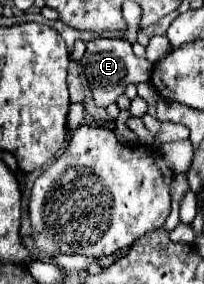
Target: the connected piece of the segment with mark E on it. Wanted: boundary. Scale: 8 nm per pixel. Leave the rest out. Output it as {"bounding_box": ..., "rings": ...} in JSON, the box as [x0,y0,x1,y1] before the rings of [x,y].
{"bounding_box":[80,38,152,106],"rings":[[[94,38],[86,44],[86,52],[80,60],[84,74],[88,78],[88,84],[92,88],[92,96],[96,106],[108,106],[116,102],[120,94],[124,94],[124,88],[128,84],[138,84],[138,82],[148,82],[150,80],[150,70],[152,64],[148,60],[136,58],[132,52],[132,44],[128,40],[120,38]]]}

